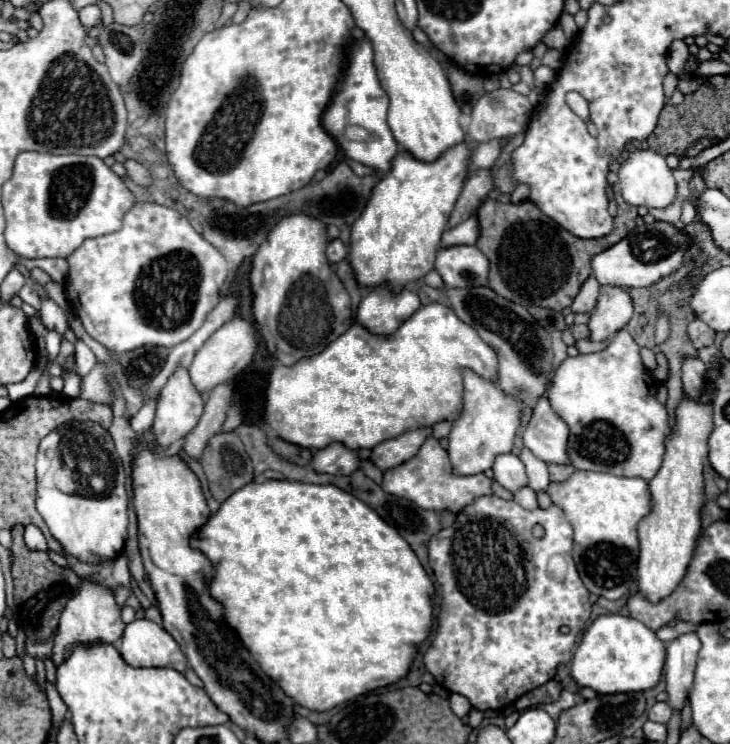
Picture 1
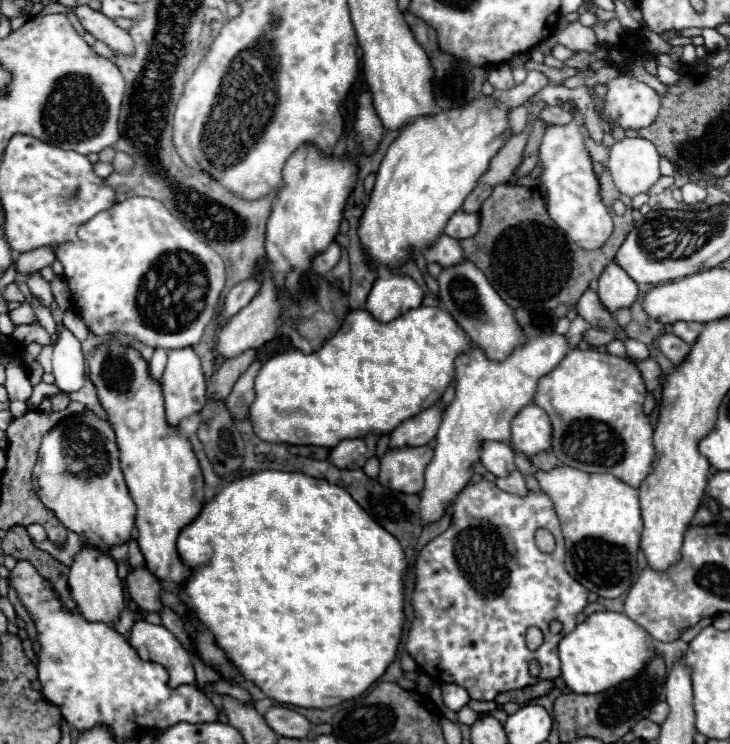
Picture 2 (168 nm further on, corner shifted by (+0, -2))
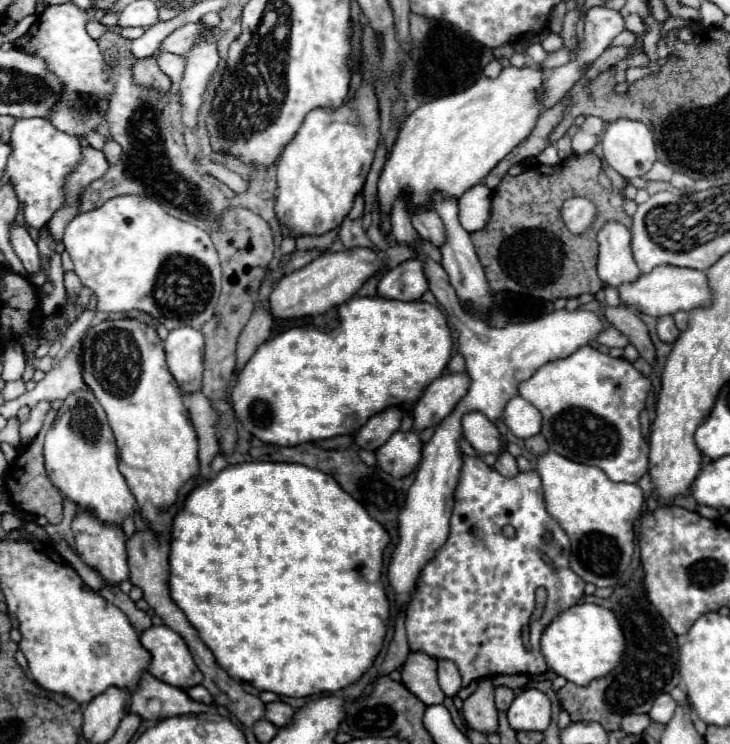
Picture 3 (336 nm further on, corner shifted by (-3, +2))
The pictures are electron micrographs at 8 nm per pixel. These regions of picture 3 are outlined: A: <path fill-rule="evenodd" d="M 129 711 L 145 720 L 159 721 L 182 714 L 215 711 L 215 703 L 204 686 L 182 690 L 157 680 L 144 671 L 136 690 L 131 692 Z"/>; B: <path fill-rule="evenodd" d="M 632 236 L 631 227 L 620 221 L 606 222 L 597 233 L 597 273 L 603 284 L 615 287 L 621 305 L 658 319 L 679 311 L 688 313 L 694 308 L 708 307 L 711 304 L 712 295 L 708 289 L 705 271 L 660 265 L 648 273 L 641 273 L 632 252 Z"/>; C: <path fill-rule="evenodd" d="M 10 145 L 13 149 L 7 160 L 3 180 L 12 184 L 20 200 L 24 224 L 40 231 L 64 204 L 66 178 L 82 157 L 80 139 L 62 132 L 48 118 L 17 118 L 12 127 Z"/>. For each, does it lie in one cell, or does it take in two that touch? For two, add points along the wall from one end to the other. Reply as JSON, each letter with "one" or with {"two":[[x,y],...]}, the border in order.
{"A":{"two":[[187,689],[186,691],[194,699],[204,703],[212,703]]},"B":{"two":[[641,273],[635,279],[624,280],[615,287]]},"C":"one"}

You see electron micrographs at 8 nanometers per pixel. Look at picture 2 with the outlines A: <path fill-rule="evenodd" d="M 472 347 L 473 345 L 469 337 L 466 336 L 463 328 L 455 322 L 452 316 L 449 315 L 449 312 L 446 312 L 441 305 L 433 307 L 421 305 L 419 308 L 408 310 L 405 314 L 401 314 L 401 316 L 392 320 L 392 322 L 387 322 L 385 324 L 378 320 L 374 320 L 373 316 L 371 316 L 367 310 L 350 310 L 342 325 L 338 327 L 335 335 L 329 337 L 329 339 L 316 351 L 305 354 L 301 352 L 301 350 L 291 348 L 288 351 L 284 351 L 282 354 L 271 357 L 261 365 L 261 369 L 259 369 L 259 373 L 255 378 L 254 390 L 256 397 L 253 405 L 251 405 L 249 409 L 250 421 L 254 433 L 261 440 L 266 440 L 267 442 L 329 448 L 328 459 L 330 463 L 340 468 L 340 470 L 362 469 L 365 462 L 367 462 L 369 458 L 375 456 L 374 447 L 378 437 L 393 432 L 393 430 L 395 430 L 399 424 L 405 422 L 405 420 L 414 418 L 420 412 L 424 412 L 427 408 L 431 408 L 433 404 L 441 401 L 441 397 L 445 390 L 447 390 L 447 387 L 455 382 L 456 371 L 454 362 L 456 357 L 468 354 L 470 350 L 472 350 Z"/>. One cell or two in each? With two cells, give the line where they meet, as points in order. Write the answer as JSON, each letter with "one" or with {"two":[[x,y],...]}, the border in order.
{"A":{"two":[[377,437],[373,434],[368,434],[363,437],[341,439],[329,448]]}}

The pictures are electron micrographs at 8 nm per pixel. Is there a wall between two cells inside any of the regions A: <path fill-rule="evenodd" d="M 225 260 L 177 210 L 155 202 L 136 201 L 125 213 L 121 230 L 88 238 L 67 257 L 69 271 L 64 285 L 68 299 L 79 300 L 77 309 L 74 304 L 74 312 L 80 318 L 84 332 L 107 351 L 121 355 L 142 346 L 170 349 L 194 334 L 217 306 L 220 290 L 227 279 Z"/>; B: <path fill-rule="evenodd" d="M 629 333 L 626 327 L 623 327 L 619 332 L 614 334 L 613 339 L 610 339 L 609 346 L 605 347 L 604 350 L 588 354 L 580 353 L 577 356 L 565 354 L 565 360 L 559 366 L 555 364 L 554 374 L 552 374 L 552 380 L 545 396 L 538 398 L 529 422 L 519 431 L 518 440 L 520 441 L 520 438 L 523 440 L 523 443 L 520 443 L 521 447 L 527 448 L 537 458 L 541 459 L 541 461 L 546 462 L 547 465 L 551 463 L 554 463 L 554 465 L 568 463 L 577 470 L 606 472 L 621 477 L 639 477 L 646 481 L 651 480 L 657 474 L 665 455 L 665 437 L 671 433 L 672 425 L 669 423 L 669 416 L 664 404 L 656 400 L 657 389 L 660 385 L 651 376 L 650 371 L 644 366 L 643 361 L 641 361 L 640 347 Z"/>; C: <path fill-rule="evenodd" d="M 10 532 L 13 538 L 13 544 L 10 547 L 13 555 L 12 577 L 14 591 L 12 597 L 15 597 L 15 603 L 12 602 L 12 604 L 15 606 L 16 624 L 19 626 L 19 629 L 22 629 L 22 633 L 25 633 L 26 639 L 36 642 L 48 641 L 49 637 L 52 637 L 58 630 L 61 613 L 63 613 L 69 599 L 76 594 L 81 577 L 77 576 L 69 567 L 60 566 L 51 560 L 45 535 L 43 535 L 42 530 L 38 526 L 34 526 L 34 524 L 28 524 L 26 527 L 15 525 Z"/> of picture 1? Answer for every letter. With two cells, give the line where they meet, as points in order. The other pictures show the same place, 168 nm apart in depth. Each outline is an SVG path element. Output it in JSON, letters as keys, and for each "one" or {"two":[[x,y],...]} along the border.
{"A":"one","B":{"two":[[545,395],[552,411],[568,427],[568,438],[566,440],[568,463]]},"C":{"two":[[24,527],[24,543],[30,549],[47,551]]}}

